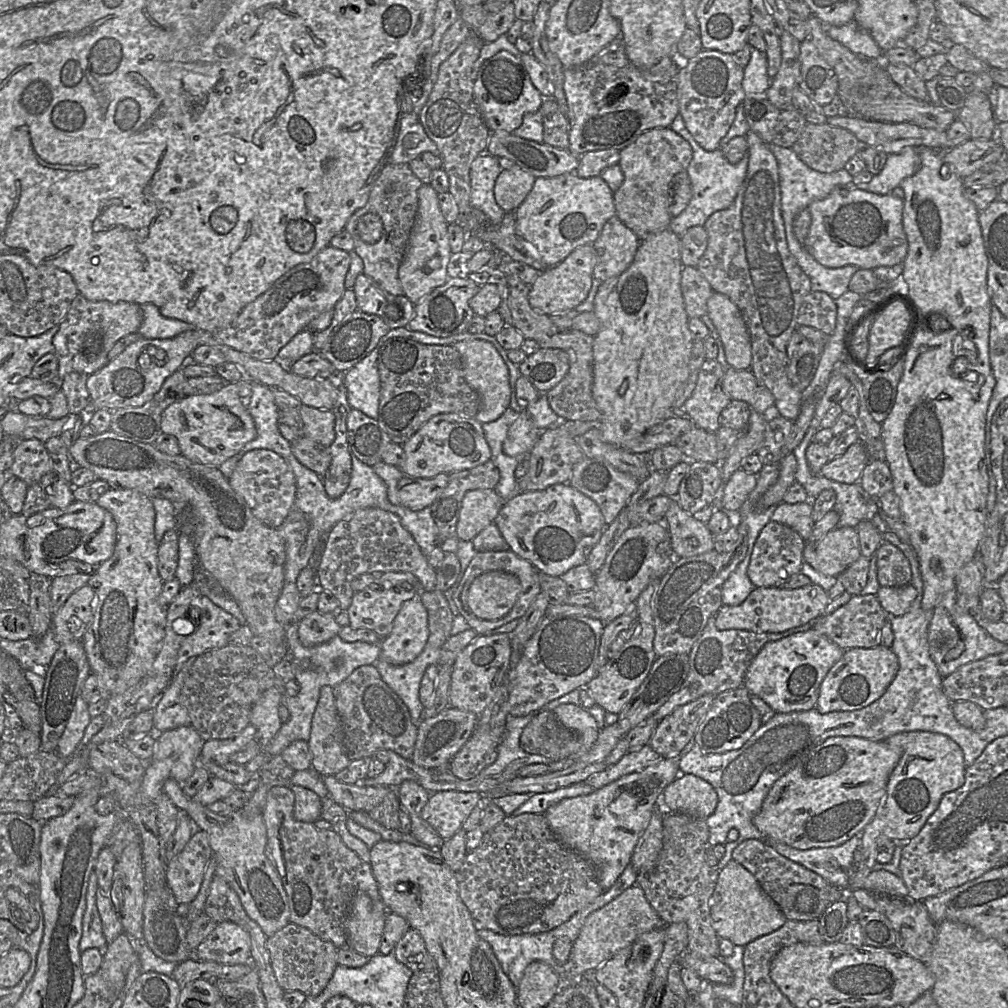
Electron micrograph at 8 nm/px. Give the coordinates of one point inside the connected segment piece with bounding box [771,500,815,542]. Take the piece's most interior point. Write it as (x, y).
(798, 516)

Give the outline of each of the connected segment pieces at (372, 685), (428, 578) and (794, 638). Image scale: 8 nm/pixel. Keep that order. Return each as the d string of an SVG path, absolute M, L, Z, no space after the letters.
M375 665L355 669L333 688L333 693L341 722L341 741L350 761L372 757L379 750L392 750L411 760L418 723L412 721L407 706L382 680Z
M364 508L336 523L327 534L316 565L319 590L333 594L339 601L339 610L346 611L354 591L351 582L359 575L372 572L400 571L412 573L422 590L436 589L436 572L414 540L402 526L400 518L380 508Z
M814 629L798 632L776 641L767 642L751 661L744 677L743 687L758 696L774 712L807 711L815 707L820 684L830 668L842 657L844 650Z

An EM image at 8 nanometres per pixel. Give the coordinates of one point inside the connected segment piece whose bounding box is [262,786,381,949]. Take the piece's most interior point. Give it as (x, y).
(321, 876)

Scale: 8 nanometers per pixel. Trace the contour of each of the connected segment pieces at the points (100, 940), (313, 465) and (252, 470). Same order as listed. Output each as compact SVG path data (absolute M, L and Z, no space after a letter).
M92 872L86 894L86 909L83 916L82 936L79 943L81 953L91 948L105 951L109 945L104 937L101 918L96 906L97 887L97 876Z
M301 405L303 434L291 443L297 460L323 478L331 464L330 446L335 439L335 416L332 410Z
M254 449L243 455L228 478L231 488L239 494L252 514L264 525L278 528L289 514L296 496L296 479L287 461L268 449Z

